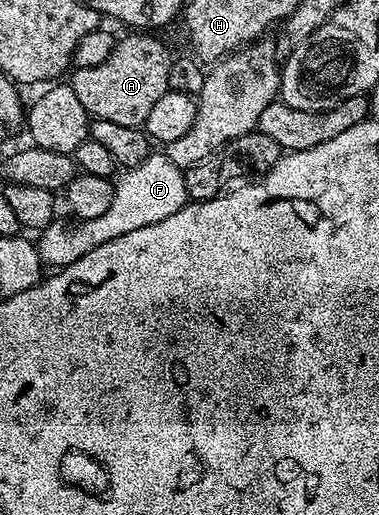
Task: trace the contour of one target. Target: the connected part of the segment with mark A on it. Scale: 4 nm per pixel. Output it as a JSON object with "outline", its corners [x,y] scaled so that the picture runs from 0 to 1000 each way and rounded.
{"outline":[[[335,64],[306,82],[298,103],[253,130],[198,130],[182,146],[182,167],[224,204],[240,231],[301,235],[309,243],[375,249],[404,204],[446,175],[446,134],[456,107],[398,64]]]}

